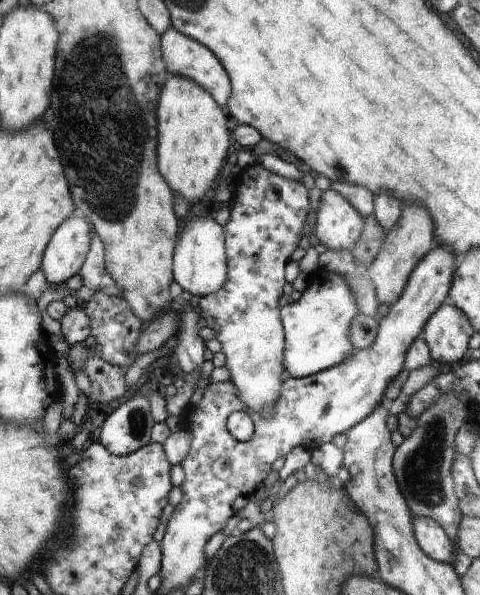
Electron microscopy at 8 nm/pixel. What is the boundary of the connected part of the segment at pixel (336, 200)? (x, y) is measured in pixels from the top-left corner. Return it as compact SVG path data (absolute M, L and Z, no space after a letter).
M332 189L323 191L319 210L317 210L317 224L314 233L317 234L320 244L324 244L330 250L351 250L357 242L357 238L363 232L363 218L355 212L355 207L340 194Z

